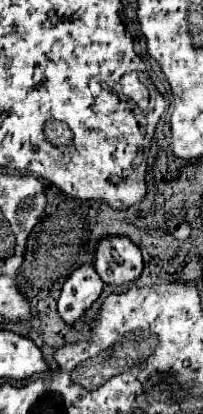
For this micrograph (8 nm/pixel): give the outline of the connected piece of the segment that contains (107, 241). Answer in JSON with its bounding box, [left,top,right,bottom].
[96,236,142,284]

